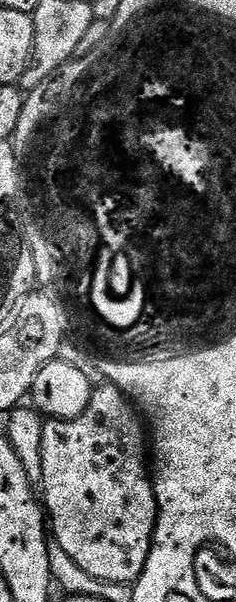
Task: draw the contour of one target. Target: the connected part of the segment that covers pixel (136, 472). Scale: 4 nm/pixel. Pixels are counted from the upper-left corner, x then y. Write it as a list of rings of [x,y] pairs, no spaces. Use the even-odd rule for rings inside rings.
[[[104,383],[92,392],[89,407],[85,407],[77,419],[48,420],[43,426],[41,439],[41,501],[49,518],[54,544],[59,545],[61,551],[81,567],[81,571],[89,571],[93,579],[122,585],[138,581],[145,571],[151,543],[155,539],[155,516],[159,510],[155,486],[149,476],[149,441],[145,436],[145,425],[137,413],[135,418],[134,412],[136,410],[127,394],[116,385]]]

